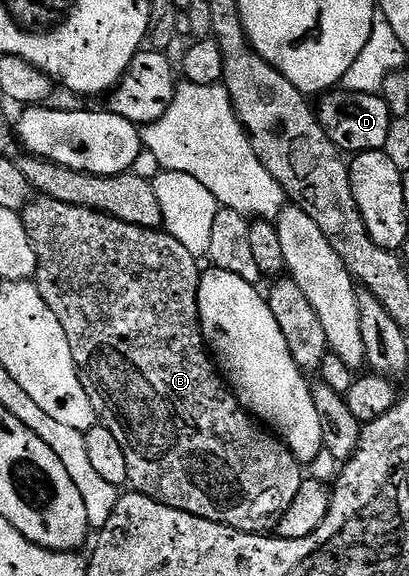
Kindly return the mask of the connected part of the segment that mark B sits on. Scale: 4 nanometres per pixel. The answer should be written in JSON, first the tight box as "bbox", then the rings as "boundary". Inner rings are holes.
{"bbox":[21,196,305,535],"boundary":[[[36,196],[21,210],[21,216],[25,231],[33,243],[33,251],[37,255],[33,284],[41,299],[45,299],[49,311],[57,315],[57,323],[65,327],[65,339],[69,339],[69,351],[73,351],[73,363],[79,372],[81,387],[85,387],[85,395],[89,395],[89,403],[93,403],[98,424],[113,431],[117,443],[121,443],[125,451],[130,488],[136,493],[144,493],[155,501],[165,503],[165,507],[173,507],[177,511],[209,519],[213,523],[228,525],[237,531],[263,535],[274,530],[276,519],[287,513],[293,499],[297,499],[297,491],[301,491],[301,483],[305,480],[305,469],[274,433],[265,431],[260,422],[239,406],[231,386],[223,380],[204,342],[203,328],[199,326],[200,262],[166,231],[137,227],[95,209],[61,203],[52,197]]]}

